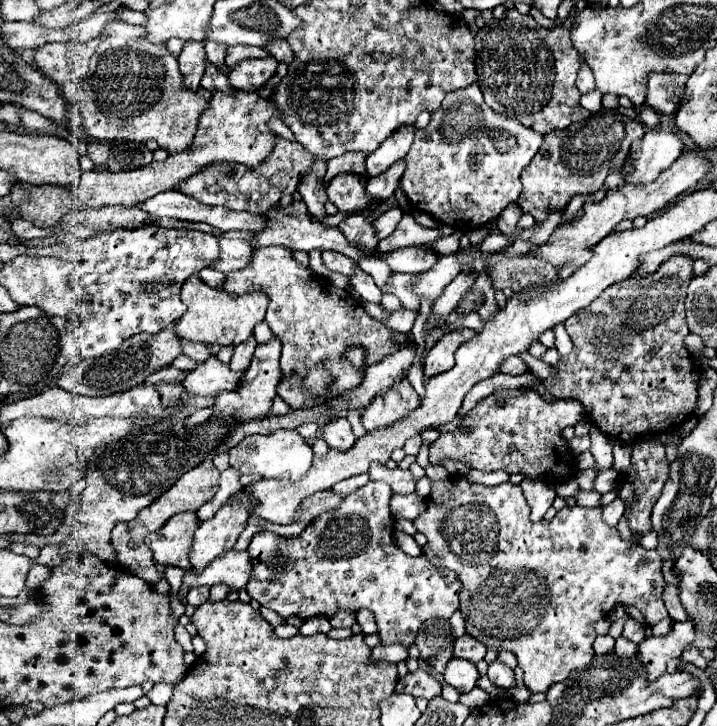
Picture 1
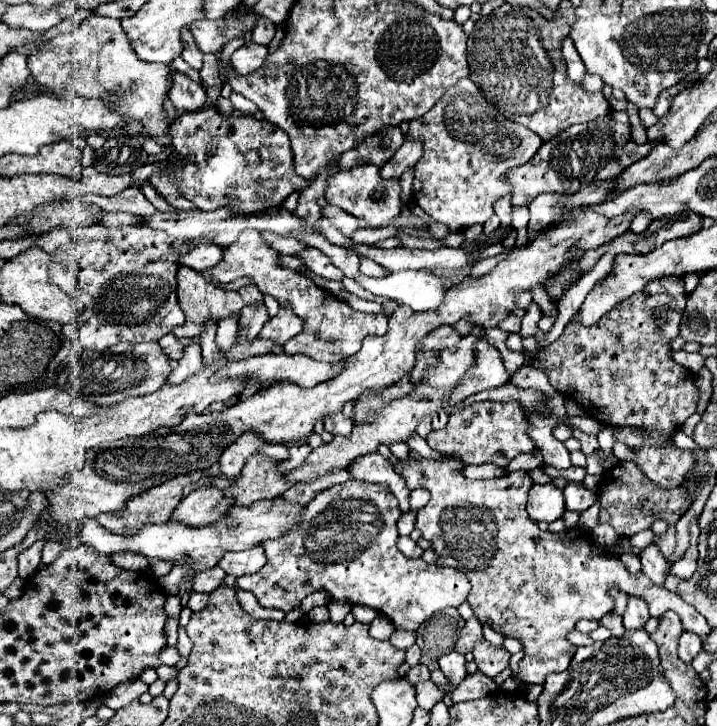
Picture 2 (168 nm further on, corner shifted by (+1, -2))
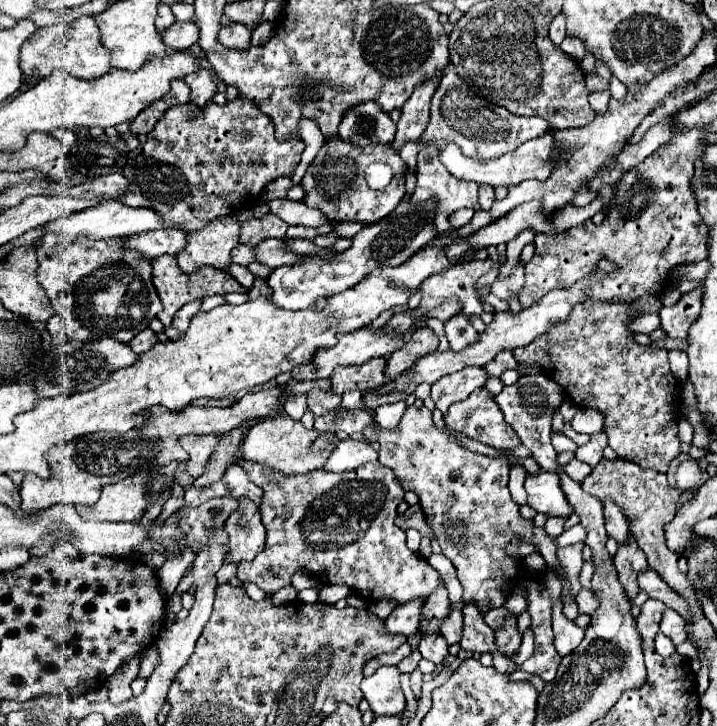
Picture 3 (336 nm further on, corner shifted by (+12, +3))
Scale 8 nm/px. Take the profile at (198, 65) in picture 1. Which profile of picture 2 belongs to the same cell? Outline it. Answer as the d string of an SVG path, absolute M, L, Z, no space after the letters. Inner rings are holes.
M173 74L173 86L169 90L169 100L175 110L199 110L207 102L207 94L199 82L193 82L185 74Z

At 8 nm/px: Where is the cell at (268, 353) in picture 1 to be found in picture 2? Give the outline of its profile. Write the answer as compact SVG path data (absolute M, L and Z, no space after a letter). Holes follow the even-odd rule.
M281 306L279 314L263 326L259 336L261 338L271 338L277 344L285 344L289 338L299 334L301 328L303 328L303 320L299 316L295 316L295 312L291 308Z

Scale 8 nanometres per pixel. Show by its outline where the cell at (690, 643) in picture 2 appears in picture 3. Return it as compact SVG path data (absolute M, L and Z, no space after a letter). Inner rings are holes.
M672 609L664 611L664 617L660 621L660 631L672 639L674 645L680 645L686 641L686 621Z

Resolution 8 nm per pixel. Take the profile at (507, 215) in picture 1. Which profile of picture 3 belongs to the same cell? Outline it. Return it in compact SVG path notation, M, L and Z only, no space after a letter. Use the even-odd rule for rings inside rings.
M480 185L480 199L478 199L478 203L480 203L480 207L484 211L488 211L492 207L492 203L494 203L494 189L488 187L488 185Z

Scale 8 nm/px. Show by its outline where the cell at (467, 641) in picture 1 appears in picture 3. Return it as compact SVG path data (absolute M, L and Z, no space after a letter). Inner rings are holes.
M460 609L450 611L450 615L442 623L440 635L446 639L448 645L454 645L460 641L460 637L462 637L462 611Z

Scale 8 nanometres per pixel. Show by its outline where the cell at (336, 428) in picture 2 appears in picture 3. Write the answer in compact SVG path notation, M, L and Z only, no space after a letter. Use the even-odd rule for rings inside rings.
M318 387L310 389L306 399L308 399L308 409L314 413L314 417L328 415L330 411L340 407L340 395L332 393L332 391L322 391Z

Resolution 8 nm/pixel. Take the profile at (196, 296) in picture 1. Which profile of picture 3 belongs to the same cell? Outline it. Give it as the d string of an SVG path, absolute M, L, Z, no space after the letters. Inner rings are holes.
M158 257L158 259L152 259L152 279L154 279L154 287L164 303L164 311L158 313L158 319L162 321L164 327L170 327L172 325L172 319L174 319L174 313L184 307L186 303L190 301L196 301L196 299L204 299L204 297L210 297L210 295L226 295L230 291L238 291L238 293L244 293L246 289L228 273L228 271L218 271L218 269L202 269L200 273L194 273L194 275L188 275L184 271L180 271L178 263L176 263L176 257Z

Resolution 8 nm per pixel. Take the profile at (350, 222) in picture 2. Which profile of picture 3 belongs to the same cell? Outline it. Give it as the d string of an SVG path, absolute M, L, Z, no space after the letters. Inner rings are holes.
M274 199L268 201L270 211L278 215L288 225L304 225L304 227L320 227L330 223L320 209L308 207L304 201L290 201L290 199Z

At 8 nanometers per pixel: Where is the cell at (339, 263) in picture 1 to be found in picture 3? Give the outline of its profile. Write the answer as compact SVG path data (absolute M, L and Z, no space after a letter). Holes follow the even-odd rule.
M264 239L260 245L254 247L256 259L272 269L280 267L280 265L296 265L304 259L304 255L294 253L294 251L286 251L284 239Z

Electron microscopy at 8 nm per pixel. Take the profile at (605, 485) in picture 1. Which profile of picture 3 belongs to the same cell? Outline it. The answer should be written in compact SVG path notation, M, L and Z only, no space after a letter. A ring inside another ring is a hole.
M576 457L568 463L568 465L564 465L564 471L570 475L570 477L574 477L576 481L584 481L584 477L592 471L592 467L590 465L586 465L586 463L580 463Z

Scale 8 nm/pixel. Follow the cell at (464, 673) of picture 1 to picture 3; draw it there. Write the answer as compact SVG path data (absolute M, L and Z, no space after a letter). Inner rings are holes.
M436 635L436 637L422 637L418 651L422 653L424 659L428 659L428 661L440 665L440 663L448 657L448 643L444 641L442 635Z

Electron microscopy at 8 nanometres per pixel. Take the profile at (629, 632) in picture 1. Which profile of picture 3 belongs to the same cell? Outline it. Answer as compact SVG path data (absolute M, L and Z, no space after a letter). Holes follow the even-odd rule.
M624 545L624 549L618 549L614 555L614 567L618 571L618 583L624 587L624 593L630 601L638 595L636 577L638 573L648 569L648 561L642 549L638 545Z

